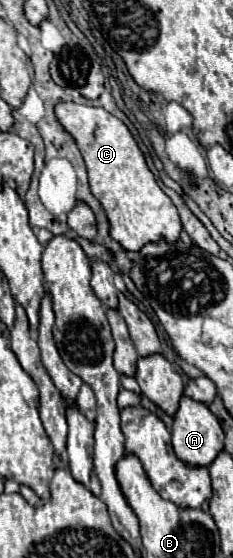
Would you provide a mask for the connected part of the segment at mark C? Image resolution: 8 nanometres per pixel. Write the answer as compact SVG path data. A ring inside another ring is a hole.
M70 101L58 103L54 107L54 115L64 131L72 135L76 147L82 153L90 191L100 201L108 217L110 237L126 251L138 251L142 245L158 241L160 237L170 239L172 243L178 241L182 231L178 211L158 187L128 127L102 107L78 105Z

